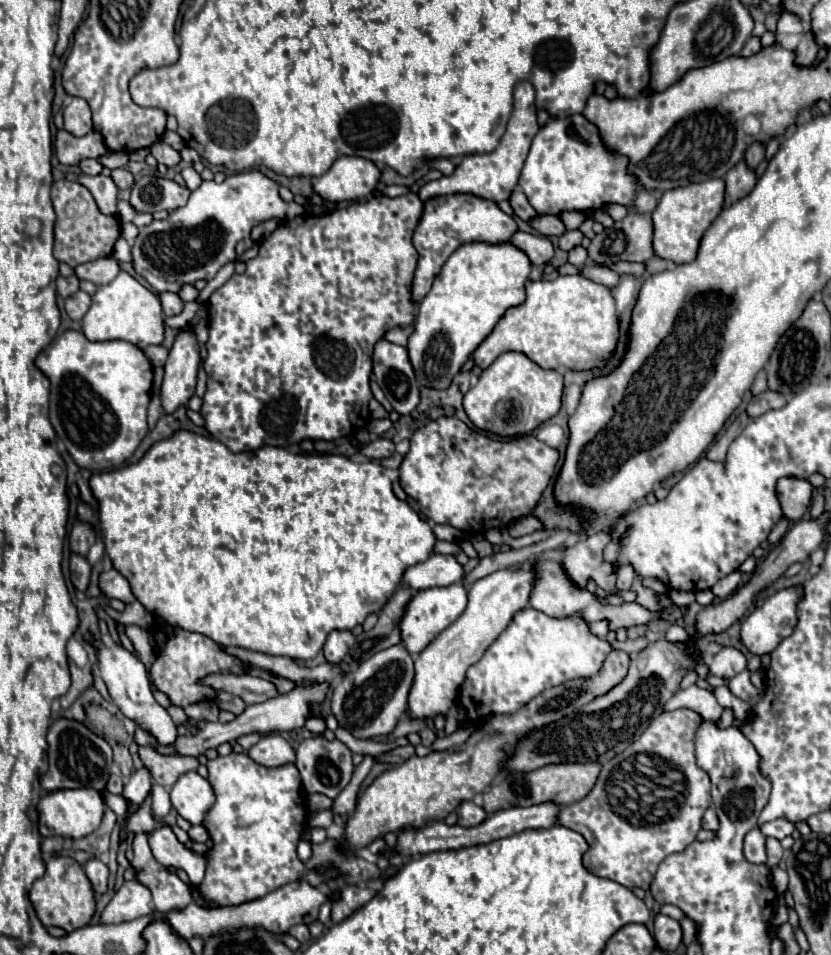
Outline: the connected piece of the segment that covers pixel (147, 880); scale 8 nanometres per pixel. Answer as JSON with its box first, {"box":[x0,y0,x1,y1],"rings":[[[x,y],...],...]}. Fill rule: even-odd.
{"box":[129,832,191,912],"rings":[[[137,832],[131,842],[133,858],[129,864],[137,872],[137,882],[151,892],[157,912],[183,910],[187,904],[191,904],[191,892],[175,872],[169,872],[153,858],[147,842],[149,834],[151,832]]]}

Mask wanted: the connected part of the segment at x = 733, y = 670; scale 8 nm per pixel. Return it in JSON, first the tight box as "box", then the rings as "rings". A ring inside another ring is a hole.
{"box":[709,646,747,678],"rings":[[[725,646],[717,656],[709,660],[709,672],[713,676],[723,676],[723,678],[733,678],[739,672],[747,668],[747,658],[741,650]]]}

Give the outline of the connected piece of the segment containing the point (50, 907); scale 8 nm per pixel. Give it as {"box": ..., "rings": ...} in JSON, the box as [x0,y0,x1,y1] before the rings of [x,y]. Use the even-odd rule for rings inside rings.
{"box":[29,856,95,932],"rings":[[[53,856],[47,862],[47,872],[43,878],[35,880],[29,900],[39,916],[39,920],[49,926],[59,926],[65,932],[73,932],[77,928],[83,928],[89,924],[93,912],[95,912],[95,896],[91,892],[91,882],[87,880],[83,868],[67,856]]]}

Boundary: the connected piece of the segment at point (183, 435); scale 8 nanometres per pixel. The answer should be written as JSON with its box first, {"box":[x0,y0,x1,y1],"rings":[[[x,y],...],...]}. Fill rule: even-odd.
{"box":[91,430,437,660],"rings":[[[181,430],[181,432],[175,432],[171,438],[167,440],[161,440],[157,444],[151,446],[151,450],[135,464],[129,464],[125,468],[119,468],[115,472],[99,472],[99,474],[93,474],[91,476],[91,490],[93,494],[97,496],[99,500],[99,526],[103,530],[103,536],[105,536],[105,550],[111,558],[111,562],[115,564],[115,568],[119,568],[119,572],[123,572],[123,576],[129,580],[131,584],[131,590],[135,594],[135,598],[153,614],[157,616],[163,616],[169,624],[177,624],[181,628],[187,628],[187,630],[193,630],[193,632],[201,632],[205,636],[209,636],[211,640],[215,640],[217,644],[221,646],[239,646],[239,648],[245,648],[245,650],[253,650],[253,652],[263,652],[263,654],[273,654],[273,656],[287,656],[287,658],[293,658],[293,660],[309,660],[309,658],[315,658],[329,632],[333,630],[351,630],[355,628],[357,624],[361,624],[369,614],[373,612],[379,612],[391,598],[391,594],[395,592],[395,588],[399,586],[401,578],[403,578],[403,572],[417,564],[417,562],[423,562],[427,560],[431,554],[433,554],[433,546],[437,542],[437,538],[433,536],[433,528],[405,502],[405,500],[399,500],[395,494],[393,494],[393,488],[391,488],[391,480],[387,476],[387,470],[379,464],[373,464],[373,462],[353,462],[349,458],[345,458],[339,454],[319,454],[319,453],[298,453],[294,454],[285,448],[273,448],[273,446],[263,446],[255,452],[239,452],[239,454],[233,454],[231,450],[227,450],[225,444],[221,444],[219,440],[215,438],[205,438],[205,436],[199,436],[199,434],[193,434],[193,432],[187,432],[187,430]]]}

